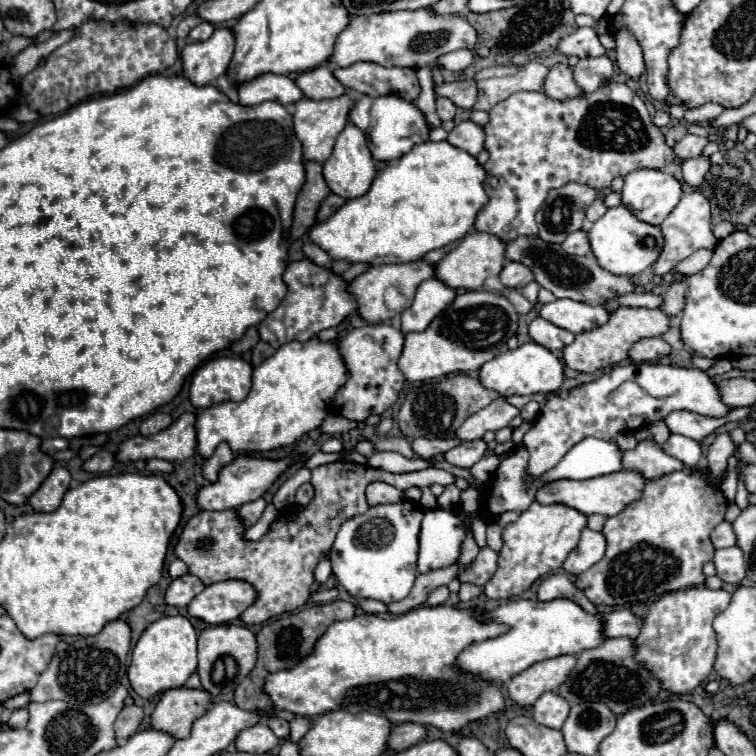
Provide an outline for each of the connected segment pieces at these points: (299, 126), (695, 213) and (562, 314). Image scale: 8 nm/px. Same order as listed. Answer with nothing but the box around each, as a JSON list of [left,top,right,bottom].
[[294,93,354,163],[652,191,718,275],[540,299,610,335]]

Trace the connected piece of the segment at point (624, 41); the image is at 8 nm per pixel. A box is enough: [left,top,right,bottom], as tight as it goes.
[614,29,646,81]

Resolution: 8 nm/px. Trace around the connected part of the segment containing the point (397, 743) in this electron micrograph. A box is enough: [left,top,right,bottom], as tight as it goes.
[390,723,428,751]

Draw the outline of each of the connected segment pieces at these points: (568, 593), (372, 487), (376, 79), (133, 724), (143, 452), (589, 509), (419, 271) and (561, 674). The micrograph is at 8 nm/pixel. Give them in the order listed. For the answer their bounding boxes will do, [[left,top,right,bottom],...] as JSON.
[[538,573,598,613],[366,483,404,507],[334,61,420,101],[114,705,144,741],[116,413,196,461],[536,469,648,517],[350,261,434,323],[508,655,574,707]]

